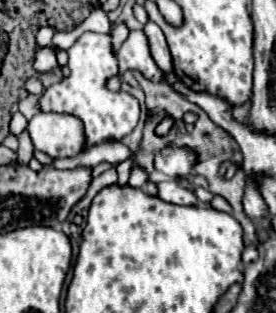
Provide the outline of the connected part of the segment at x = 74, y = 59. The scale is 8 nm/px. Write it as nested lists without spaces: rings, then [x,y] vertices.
[[[97,32],[81,34],[77,42],[69,48],[67,66],[71,70],[67,80],[61,80],[59,84],[47,88],[37,102],[37,108],[41,112],[71,114],[79,118],[83,122],[83,132],[85,132],[83,148],[91,148],[107,140],[119,142],[123,136],[131,134],[131,130],[139,120],[139,102],[123,90],[113,92],[107,88],[107,80],[111,76],[119,76],[119,62],[111,34],[97,34]]]

